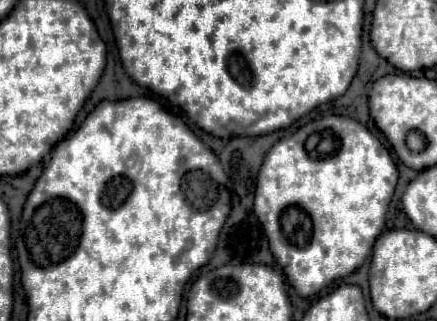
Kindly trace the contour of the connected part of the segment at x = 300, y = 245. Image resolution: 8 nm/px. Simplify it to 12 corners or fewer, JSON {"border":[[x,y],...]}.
{"border":[[359,121],[269,149],[253,213],[301,297],[363,265],[397,177]]}

